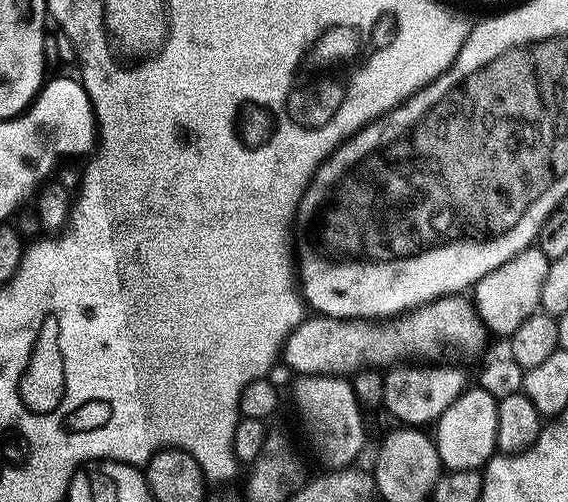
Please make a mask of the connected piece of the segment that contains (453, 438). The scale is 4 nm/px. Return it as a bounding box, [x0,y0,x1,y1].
[435,387,497,470]

